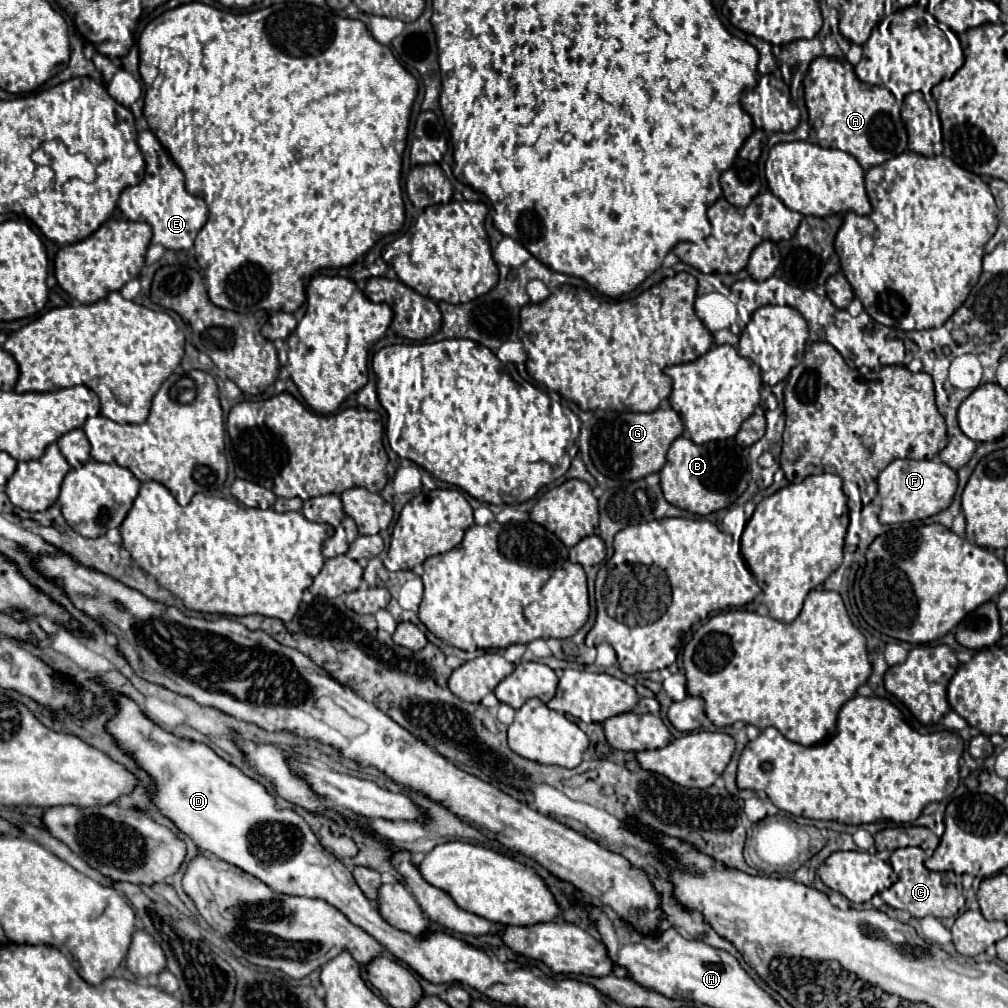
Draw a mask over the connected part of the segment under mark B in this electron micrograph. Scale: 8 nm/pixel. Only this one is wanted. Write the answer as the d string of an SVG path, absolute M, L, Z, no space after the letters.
M681 435L671 443L667 451L667 463L659 475L663 495L671 505L695 515L709 515L713 511L725 509L727 505L733 505L747 489L745 451L735 445L733 439L695 445L689 437Z

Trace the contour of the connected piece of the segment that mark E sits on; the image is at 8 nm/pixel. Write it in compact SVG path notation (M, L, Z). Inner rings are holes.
M145 129L139 133L139 149L145 157L147 163L147 173L145 179L139 185L123 189L119 197L119 209L129 221L143 221L149 223L153 229L153 243L163 245L165 249L171 251L181 251L181 249L191 249L193 241L199 233L199 229L207 221L207 205L201 197L189 195L185 191L183 183L183 173L171 159L171 155L163 149L159 139L153 135L153 131Z

